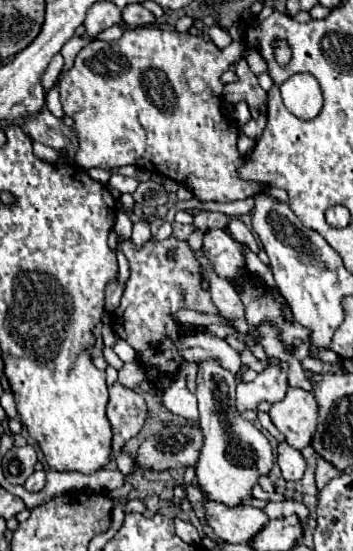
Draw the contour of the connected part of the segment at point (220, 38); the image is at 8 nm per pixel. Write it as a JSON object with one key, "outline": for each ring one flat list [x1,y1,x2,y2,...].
{"outline":[[197,19,194,21,194,26,203,34,208,34,211,37,211,41,221,49,221,47,229,47,231,45,231,35,227,33,227,31,223,31,221,27,217,27,217,25,213,25,211,27,207,27,203,24,202,19]]}

